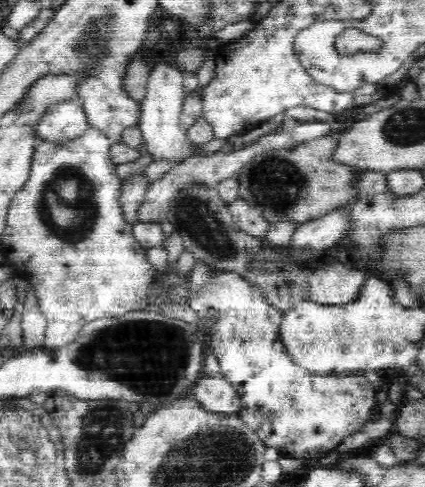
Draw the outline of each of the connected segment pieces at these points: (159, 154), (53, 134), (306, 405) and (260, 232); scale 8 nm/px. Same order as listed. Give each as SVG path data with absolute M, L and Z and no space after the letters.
M161 62L149 74L146 96L140 103L141 114L138 123L146 148L154 155L154 159L180 159L182 162L183 156L190 152L192 141L185 135L185 129L180 128L178 122L181 102L185 95L182 85L183 78L174 67Z
M71 102L54 106L44 114L38 124L38 134L44 144L55 144L62 148L88 130L89 124L84 108Z
M198 263L192 270L192 289L194 298L190 306L199 316L202 331L207 335L207 352L219 364L221 379L231 384L238 394L238 419L260 438L265 448L274 448L288 457L317 461L327 456L330 450L335 451L348 436L361 432L362 427L371 421L377 390L366 375L360 372L338 377L314 376L296 364L279 340L281 310L264 300L259 287L232 271L224 271L211 280L205 263Z
M239 198L229 203L228 208L239 229L247 232L252 237L264 239L271 222L263 216L259 208Z

